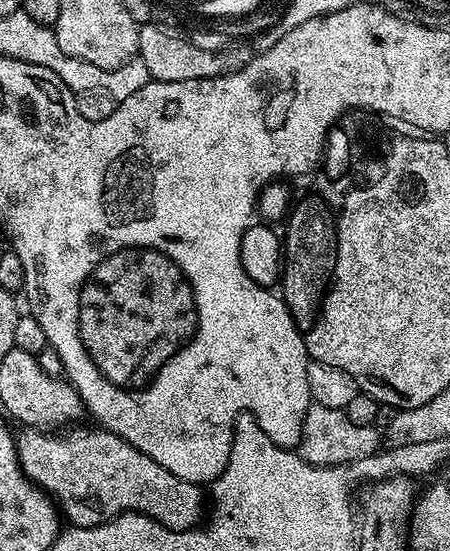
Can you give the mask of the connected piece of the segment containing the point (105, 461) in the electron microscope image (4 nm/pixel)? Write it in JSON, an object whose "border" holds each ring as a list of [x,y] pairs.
{"border":[[[25,426],[16,435],[16,452],[24,475],[52,496],[71,526],[96,527],[129,513],[150,517],[171,531],[190,531],[199,524],[196,522],[206,507],[200,504],[201,488],[197,484],[174,477],[154,457],[134,449],[134,445],[114,433],[78,428],[49,433]]]}

